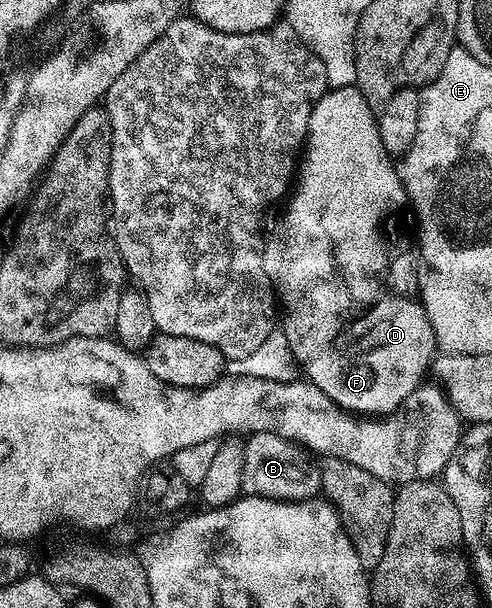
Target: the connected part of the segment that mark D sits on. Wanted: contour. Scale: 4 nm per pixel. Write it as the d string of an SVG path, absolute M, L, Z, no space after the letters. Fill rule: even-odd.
M355 86L351 88L334 88L325 92L322 99L318 100L313 106L312 113L308 119L308 139L302 152L302 159L298 164L298 175L295 177L294 187L286 200L288 209L285 210L284 217L281 218L280 225L276 228L276 233L269 238L268 244L266 240L262 248L264 272L274 285L274 292L278 297L279 307L282 309L282 324L284 320L282 334L286 338L286 342L290 342L290 350L296 360L299 356L316 356L316 342L324 340L328 336L330 326L336 326L336 324L342 324L342 326L350 324L352 326L350 332L358 330L364 336L368 332L368 356L364 358L364 362L374 364L374 368L378 368L378 366L380 368L390 368L390 362L406 362L406 358L422 358L422 356L426 356L426 352L428 352L426 348L430 346L430 336L434 336L434 330L430 326L428 315L425 314L423 305L417 299L390 287L382 287L382 294L380 294L378 292L381 285L378 282L378 270L380 268L378 266L372 268L372 238L374 238L372 230L376 228L376 223L382 219L382 214L398 210L404 203L406 203L404 183L400 181L400 174L393 157L389 156L386 146L382 146L380 121L373 105L369 104L368 99ZM328 308L344 308L344 310L342 310L342 314L334 314L334 316L332 316L332 310L330 310L330 316L328 316Z

